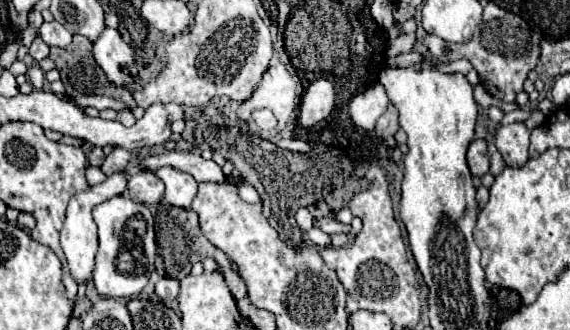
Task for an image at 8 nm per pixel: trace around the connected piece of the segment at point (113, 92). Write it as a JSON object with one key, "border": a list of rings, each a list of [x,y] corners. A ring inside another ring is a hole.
{"border":[[[73,35],[73,41],[71,41],[67,47],[63,47],[63,49],[51,47],[49,59],[55,61],[57,71],[61,73],[61,81],[63,81],[63,85],[65,85],[65,95],[67,95],[67,97],[75,99],[77,95],[107,95],[107,97],[113,97],[113,99],[117,99],[117,101],[123,101],[125,107],[129,107],[129,109],[135,109],[135,107],[137,107],[135,99],[133,99],[125,89],[115,87],[115,85],[111,85],[111,83],[107,81],[103,69],[99,69],[97,61],[93,59],[93,45],[91,45],[85,37]]]}

